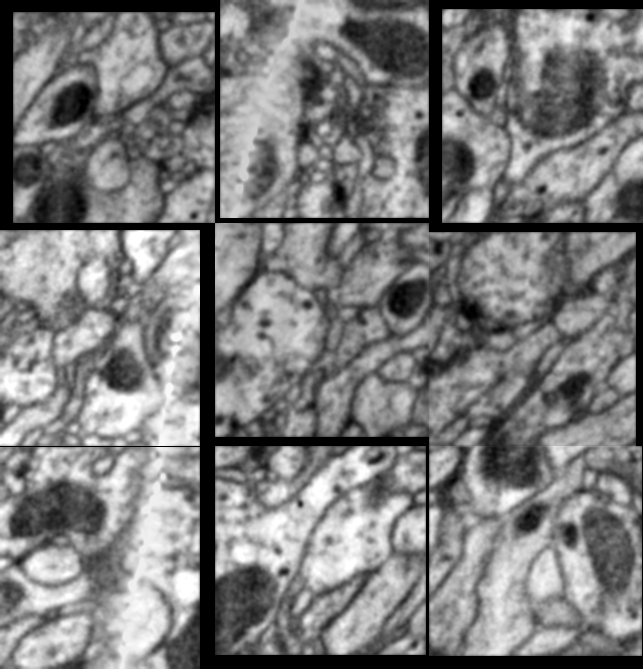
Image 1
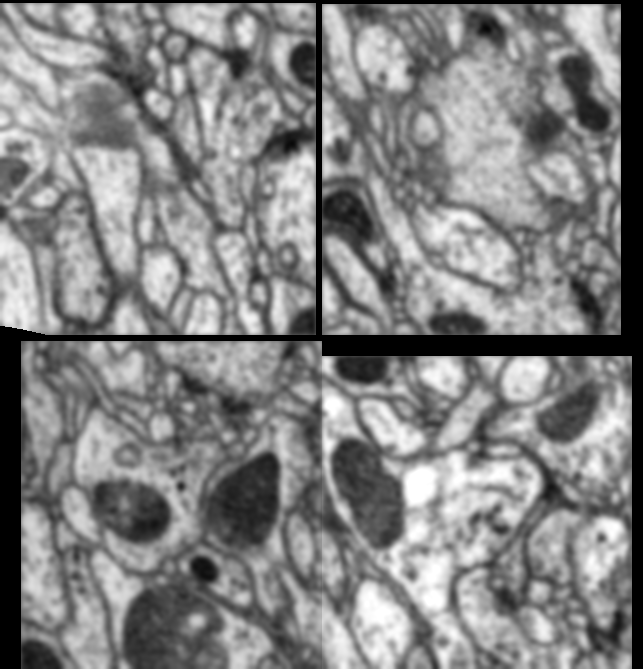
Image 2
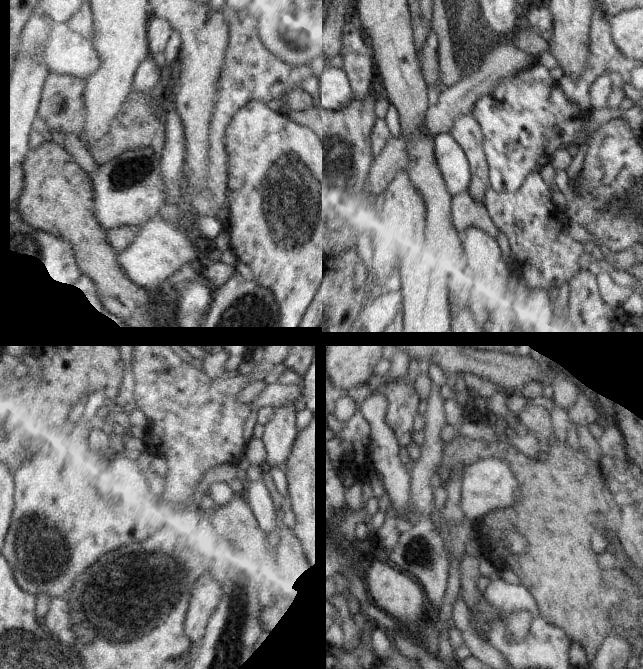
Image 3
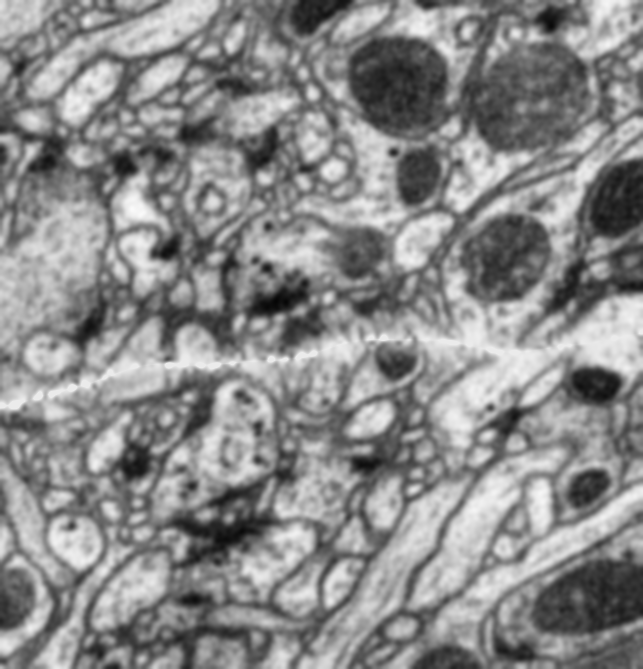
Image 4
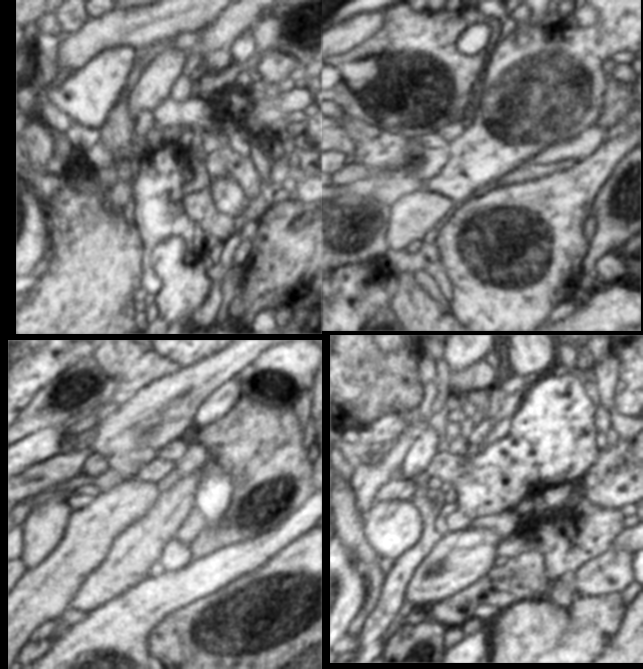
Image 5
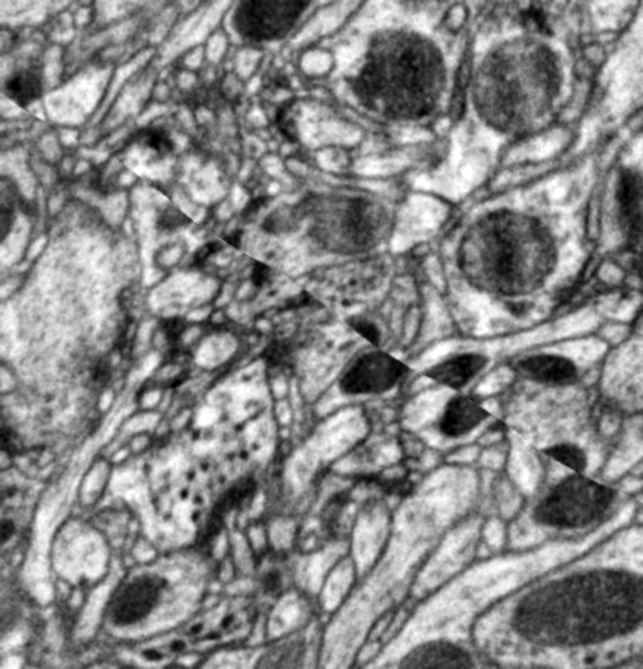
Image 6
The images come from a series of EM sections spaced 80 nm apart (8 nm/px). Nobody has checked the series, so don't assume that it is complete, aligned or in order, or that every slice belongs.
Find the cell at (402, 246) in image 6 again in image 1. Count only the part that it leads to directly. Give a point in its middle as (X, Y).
(475, 209)

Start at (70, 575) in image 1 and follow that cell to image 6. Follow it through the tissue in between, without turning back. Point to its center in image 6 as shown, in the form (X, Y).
(79, 555)

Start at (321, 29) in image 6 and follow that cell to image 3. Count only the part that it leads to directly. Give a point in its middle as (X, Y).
(204, 599)

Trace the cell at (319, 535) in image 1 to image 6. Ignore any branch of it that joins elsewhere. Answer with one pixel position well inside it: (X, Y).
(339, 583)

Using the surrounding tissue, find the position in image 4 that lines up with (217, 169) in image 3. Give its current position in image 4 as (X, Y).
(527, 341)

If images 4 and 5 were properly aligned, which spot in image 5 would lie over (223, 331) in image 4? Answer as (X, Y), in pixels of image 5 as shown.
(253, 324)

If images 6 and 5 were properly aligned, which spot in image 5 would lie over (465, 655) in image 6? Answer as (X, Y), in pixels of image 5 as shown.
(135, 664)

